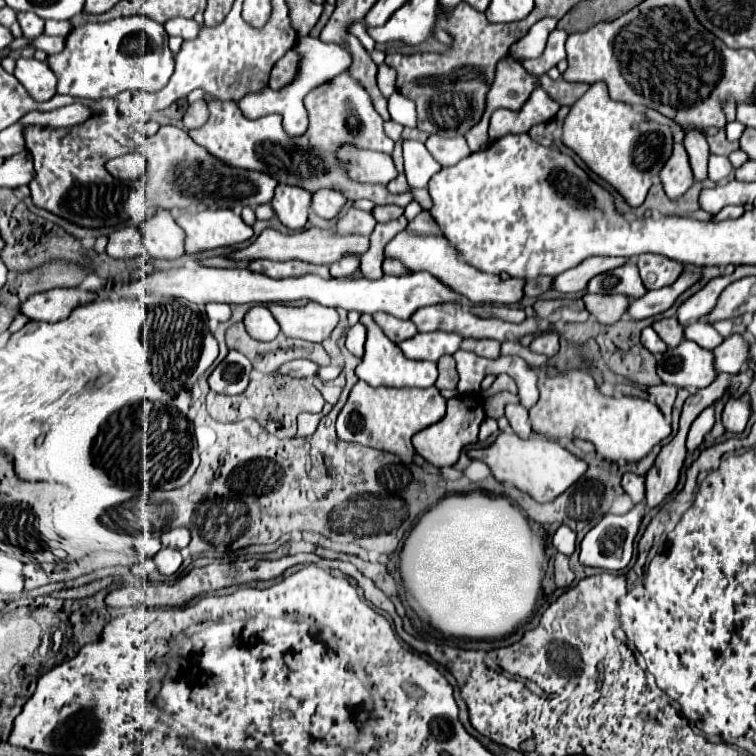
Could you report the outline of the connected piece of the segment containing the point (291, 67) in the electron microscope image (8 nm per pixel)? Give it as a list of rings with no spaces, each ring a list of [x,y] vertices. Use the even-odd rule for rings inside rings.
[[[289,50],[271,70],[271,78],[269,78],[269,88],[281,90],[283,86],[291,84],[295,74],[299,72],[299,54],[295,54],[295,50]]]

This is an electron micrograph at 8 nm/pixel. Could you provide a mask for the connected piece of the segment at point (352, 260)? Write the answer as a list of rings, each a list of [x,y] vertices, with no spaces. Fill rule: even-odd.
[[[347,254],[347,256],[343,256],[339,262],[329,264],[331,276],[337,276],[337,278],[349,278],[349,276],[353,276],[353,274],[357,272],[359,262],[361,262],[361,260],[355,258],[355,254]]]

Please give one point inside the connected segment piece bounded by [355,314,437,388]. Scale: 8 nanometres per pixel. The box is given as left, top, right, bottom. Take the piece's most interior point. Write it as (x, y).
(383, 364)

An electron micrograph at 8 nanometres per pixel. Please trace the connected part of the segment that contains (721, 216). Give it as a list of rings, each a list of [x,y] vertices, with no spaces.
[[[725,206],[719,214],[715,214],[715,220],[727,220],[727,218],[739,218],[745,212],[743,206]]]

